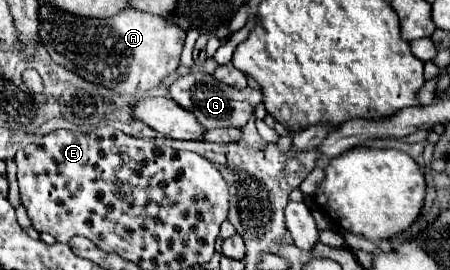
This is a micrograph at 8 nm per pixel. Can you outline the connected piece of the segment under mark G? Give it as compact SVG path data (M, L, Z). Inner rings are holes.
M193 69L189 75L179 77L171 87L171 99L177 101L183 109L191 111L197 121L205 127L205 129L217 129L217 127L245 127L249 117L253 115L255 107L259 103L263 103L263 93L259 89L233 89L229 85L217 85L217 81L213 79L213 75L201 71L201 69Z

